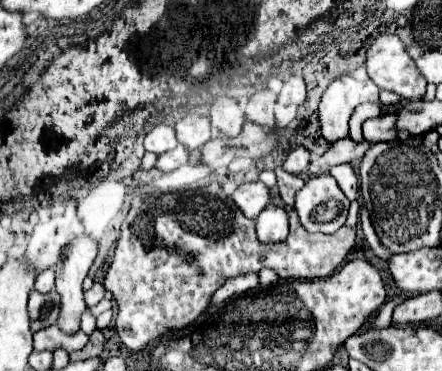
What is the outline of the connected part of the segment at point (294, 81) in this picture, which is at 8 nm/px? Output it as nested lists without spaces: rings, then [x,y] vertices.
[[[295,74],[283,84],[279,102],[281,104],[301,104],[303,100],[305,100],[305,82],[303,82],[303,76]]]

